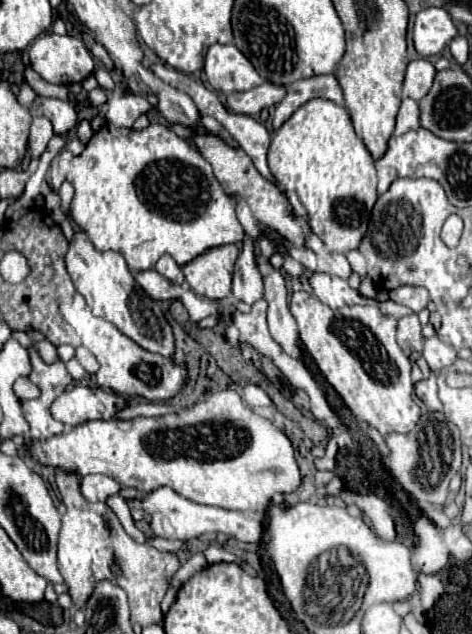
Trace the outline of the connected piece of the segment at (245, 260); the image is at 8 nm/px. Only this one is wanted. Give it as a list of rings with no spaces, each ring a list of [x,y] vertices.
[[[245,234],[243,238],[243,250],[235,262],[235,274],[233,274],[233,296],[253,304],[263,298],[263,280],[257,272],[255,254],[253,254],[253,238]]]

